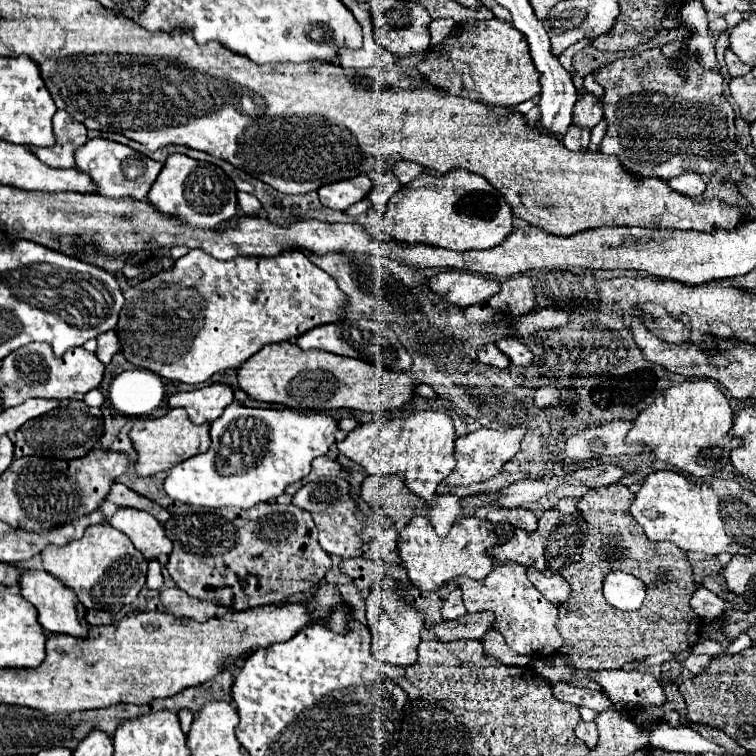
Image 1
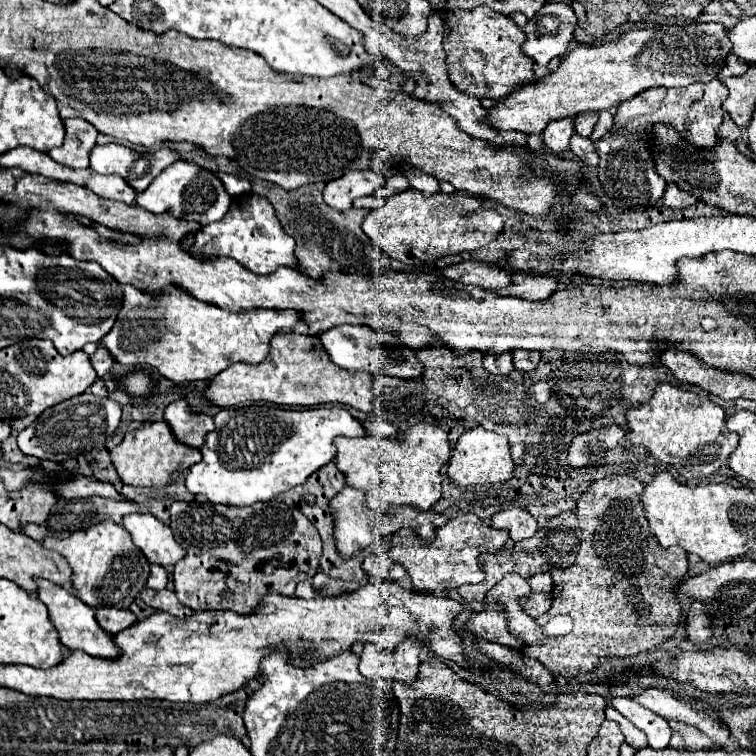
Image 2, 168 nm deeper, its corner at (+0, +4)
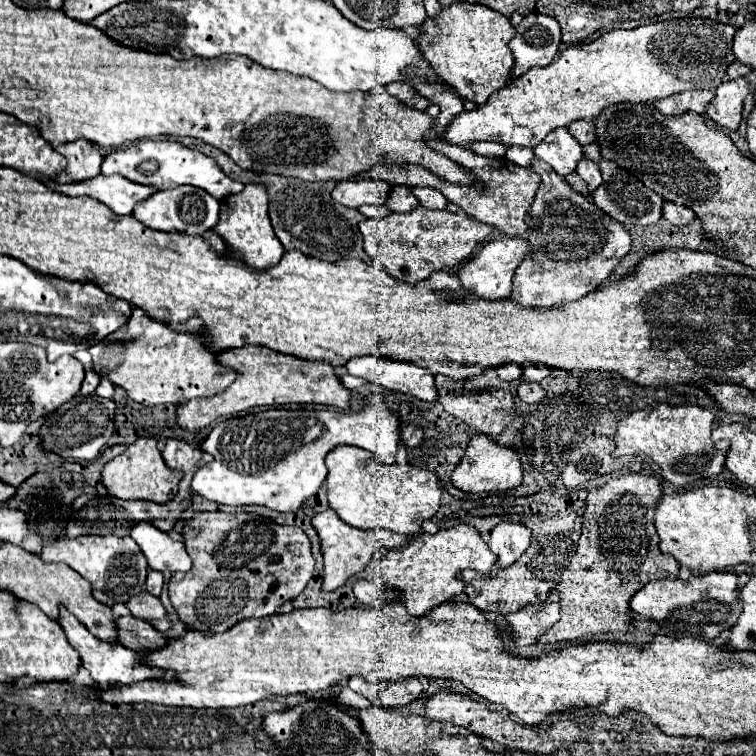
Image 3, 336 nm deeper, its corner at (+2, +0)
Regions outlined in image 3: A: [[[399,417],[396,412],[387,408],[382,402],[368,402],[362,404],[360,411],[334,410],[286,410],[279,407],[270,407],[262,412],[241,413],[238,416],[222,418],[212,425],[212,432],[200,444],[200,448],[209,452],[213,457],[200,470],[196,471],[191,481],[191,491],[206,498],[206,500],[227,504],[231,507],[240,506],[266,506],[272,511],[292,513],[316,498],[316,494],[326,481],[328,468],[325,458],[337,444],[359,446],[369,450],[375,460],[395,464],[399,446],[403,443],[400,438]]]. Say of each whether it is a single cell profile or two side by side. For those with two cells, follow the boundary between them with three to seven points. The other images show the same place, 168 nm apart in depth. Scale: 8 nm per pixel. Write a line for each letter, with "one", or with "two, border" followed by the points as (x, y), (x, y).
A: one

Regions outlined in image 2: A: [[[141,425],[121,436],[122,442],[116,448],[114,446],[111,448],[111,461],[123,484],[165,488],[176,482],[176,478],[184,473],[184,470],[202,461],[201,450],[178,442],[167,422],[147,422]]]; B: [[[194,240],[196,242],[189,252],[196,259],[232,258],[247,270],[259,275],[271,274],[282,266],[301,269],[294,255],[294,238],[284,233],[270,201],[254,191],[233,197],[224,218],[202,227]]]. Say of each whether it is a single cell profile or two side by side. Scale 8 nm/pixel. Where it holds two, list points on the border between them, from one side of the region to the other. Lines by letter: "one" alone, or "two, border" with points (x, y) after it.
A: one
B: one

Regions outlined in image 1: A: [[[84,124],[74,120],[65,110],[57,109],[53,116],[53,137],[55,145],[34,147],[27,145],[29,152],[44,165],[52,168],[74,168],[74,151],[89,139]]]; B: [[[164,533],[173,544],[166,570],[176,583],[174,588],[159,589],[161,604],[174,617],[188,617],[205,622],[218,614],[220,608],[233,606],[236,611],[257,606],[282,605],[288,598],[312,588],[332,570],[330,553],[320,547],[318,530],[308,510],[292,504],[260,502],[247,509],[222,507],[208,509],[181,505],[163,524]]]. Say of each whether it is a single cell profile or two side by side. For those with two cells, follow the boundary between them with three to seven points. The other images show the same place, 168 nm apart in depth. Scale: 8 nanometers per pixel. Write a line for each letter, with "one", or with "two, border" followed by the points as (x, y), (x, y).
A: one
B: two, border (175, 586), (180, 587), (190, 596), (198, 597), (201, 600), (216, 599), (222, 606)

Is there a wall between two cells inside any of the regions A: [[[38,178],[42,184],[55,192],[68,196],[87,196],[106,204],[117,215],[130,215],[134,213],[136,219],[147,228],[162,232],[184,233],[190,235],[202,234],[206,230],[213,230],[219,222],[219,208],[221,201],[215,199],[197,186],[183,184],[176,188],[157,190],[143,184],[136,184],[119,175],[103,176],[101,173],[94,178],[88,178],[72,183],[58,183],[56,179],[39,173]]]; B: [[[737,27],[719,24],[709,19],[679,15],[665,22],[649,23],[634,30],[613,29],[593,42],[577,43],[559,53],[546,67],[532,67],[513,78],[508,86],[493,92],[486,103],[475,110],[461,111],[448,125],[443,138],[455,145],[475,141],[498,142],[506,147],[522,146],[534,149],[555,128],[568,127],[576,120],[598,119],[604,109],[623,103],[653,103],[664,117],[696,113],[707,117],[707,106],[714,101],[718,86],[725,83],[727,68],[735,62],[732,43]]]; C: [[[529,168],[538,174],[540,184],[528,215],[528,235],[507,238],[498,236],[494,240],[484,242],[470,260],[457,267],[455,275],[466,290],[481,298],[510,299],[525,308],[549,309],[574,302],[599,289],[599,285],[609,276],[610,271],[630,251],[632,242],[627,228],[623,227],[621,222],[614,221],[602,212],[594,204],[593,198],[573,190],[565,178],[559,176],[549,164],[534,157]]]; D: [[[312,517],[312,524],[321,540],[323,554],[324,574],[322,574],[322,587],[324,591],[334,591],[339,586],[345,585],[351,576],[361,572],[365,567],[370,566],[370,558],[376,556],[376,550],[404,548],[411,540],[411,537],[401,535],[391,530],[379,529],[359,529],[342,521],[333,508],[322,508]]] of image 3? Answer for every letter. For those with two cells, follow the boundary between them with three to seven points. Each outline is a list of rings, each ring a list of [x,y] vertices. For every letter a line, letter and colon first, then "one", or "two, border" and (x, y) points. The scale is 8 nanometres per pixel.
A: two, border (157, 191), (138, 201), (132, 209), (133, 212)
B: two, border (713, 92), (710, 89), (688, 89), (671, 93), (657, 99), (653, 103)
C: two, border (526, 237), (531, 249), (514, 270), (509, 298)
D: one

